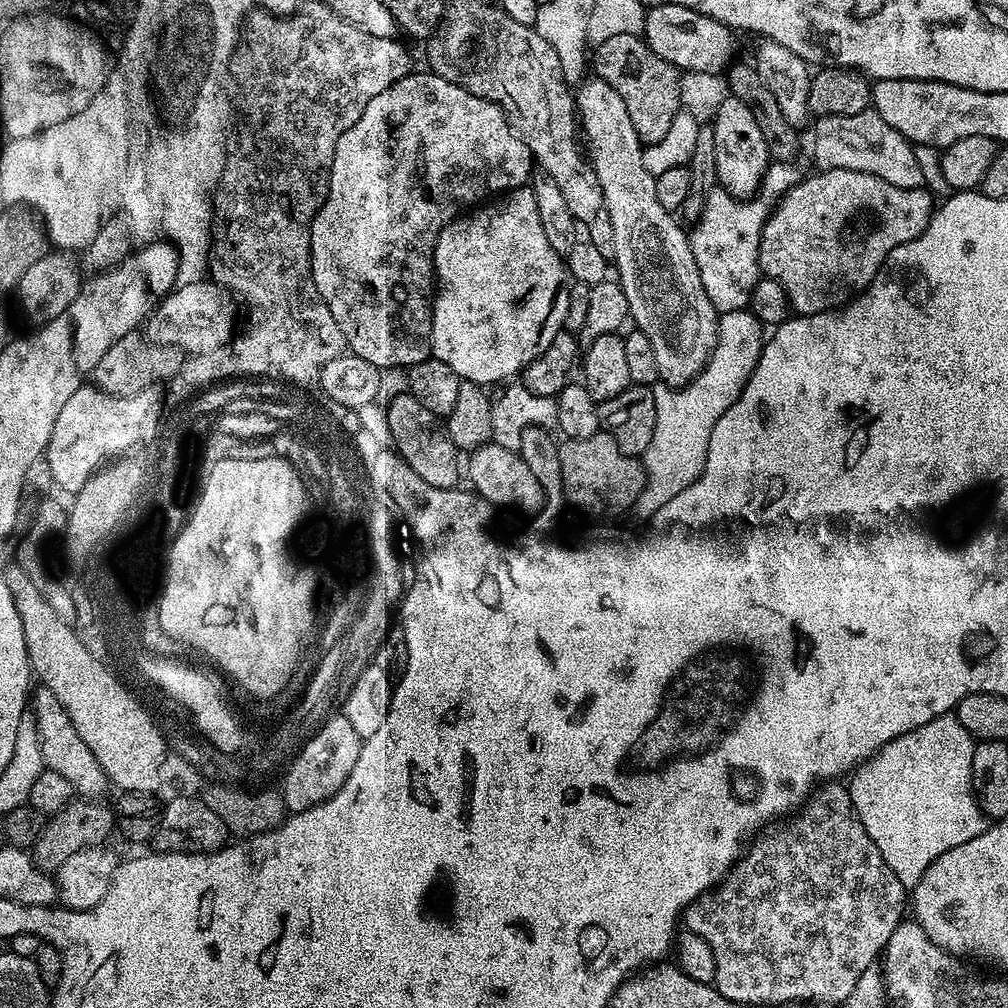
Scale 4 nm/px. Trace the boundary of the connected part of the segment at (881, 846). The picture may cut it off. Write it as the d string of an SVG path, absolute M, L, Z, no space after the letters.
M945 714L935 716L921 728L902 734L897 740L891 740L851 773L852 784L847 785L848 795L852 798L864 835L879 859L881 856L888 863L889 870L907 886L915 886L924 871L943 852L968 842L985 830L986 817L974 795L973 751L974 737L961 726L955 715Z

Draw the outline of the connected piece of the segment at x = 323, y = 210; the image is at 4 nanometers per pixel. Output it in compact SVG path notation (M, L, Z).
M413 70L401 80L395 80L386 90L382 90L378 98L370 98L362 118L358 118L358 122L354 122L354 126L350 126L350 130L346 130L342 138L338 138L338 146L328 173L324 202L316 211L316 216L306 232L312 284L316 287L317 294L324 299L324 304L332 315L331 323L339 329L343 343L347 347L348 344L352 347L349 348L351 355L362 358L381 370L387 370L387 368L407 370L413 364L421 364L432 356L432 301L434 299L432 249L436 247L437 236L465 210L492 198L487 196L492 196L495 192L508 194L515 189L525 187L529 183L528 175L531 174L532 168L534 172L533 154L516 129L509 124L503 107L493 100L476 95L463 83L455 84L444 76Z

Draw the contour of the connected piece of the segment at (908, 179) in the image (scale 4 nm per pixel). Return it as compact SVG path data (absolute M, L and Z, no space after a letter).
M875 112L870 113L861 113L858 115L838 115L838 116L822 116L819 117L818 123L820 126L816 127L814 132L814 154L816 156L816 165L821 171L828 171L830 169L854 169L856 172L866 172L866 173L874 173L876 176L882 178L886 182L890 182L891 185L898 186L900 189L914 189L921 188L925 185L925 180L923 176L923 172L919 166L919 162L915 156L914 149L915 147L907 140L900 132L893 130L891 126L885 123L884 120L881 119L879 115Z

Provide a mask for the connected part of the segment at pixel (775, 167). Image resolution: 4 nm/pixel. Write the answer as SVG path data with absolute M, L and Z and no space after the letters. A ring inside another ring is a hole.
M800 160L788 161L771 161L768 165L767 170L764 172L764 177L761 180L761 185L758 189L759 196L752 196L748 199L740 198L729 195L723 188L717 186L706 196L704 203L704 209L702 209L701 216L708 217L708 222L712 222L713 216L722 215L725 219L721 224L708 224L710 226L710 232L706 236L706 232L696 226L690 236L690 243L693 248L693 256L696 257L697 261L701 265L701 269L712 276L722 274L726 280L704 280L705 290L711 298L717 313L723 314L725 312L739 312L745 309L751 301L751 293L744 289L746 280L755 285L762 278L762 269L760 267L760 244L761 234L764 231L765 222L771 215L772 205L777 201L780 196L784 195L794 187L796 184L800 184L808 175L808 169L800 163ZM728 223L736 226L742 230L742 226L752 226L752 240L750 240L750 234L748 234L748 228L746 232L738 232L738 238L740 242L738 244L724 244L720 242L716 248L712 248L712 240L718 238L718 240L724 240L726 236L725 227ZM728 264L752 264L752 270L750 270L750 278L746 278L746 274L742 274L742 268L734 270L734 266L730 268Z

